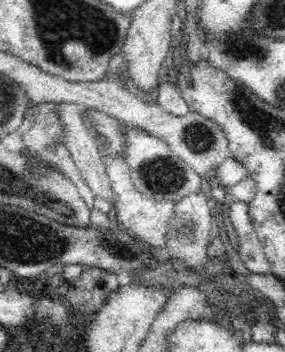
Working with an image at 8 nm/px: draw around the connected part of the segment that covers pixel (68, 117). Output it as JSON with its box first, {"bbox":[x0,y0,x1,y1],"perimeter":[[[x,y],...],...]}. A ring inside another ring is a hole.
{"bbox":[58,103,118,215],"perimeter":[[[63,103],[58,108],[60,121],[64,125],[64,134],[68,137],[67,150],[71,153],[73,162],[91,188],[94,197],[99,197],[110,204],[110,215],[112,215],[118,199],[106,174],[99,146],[81,120],[82,106]]]}

